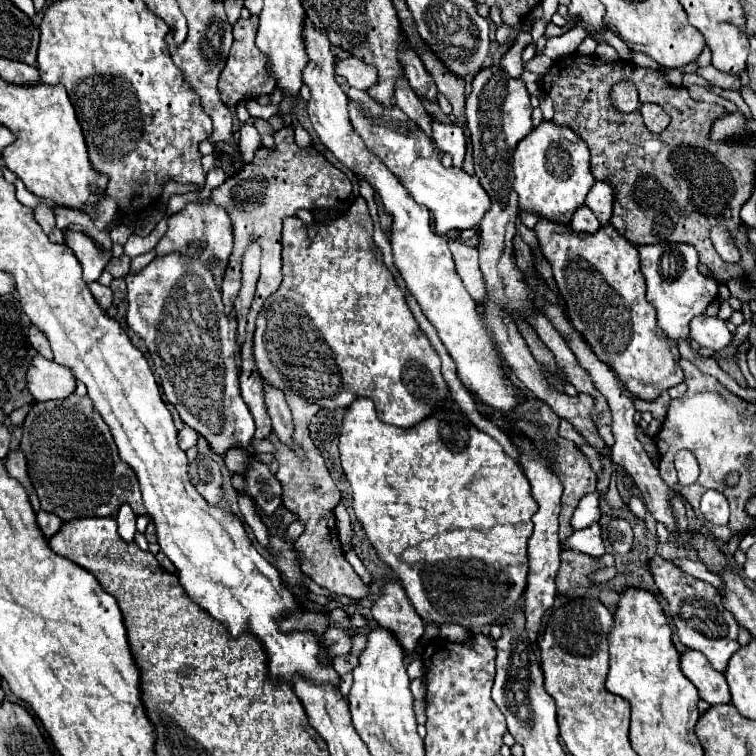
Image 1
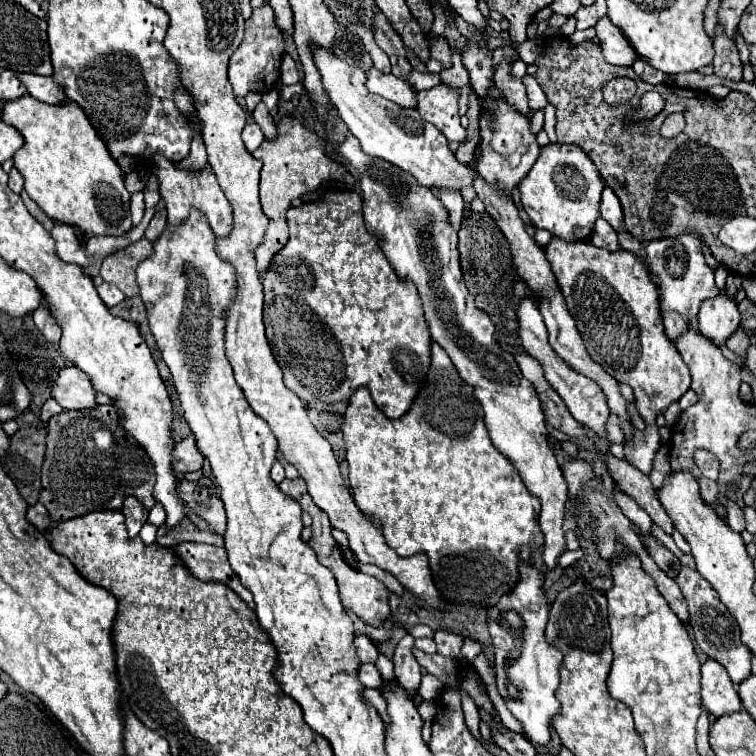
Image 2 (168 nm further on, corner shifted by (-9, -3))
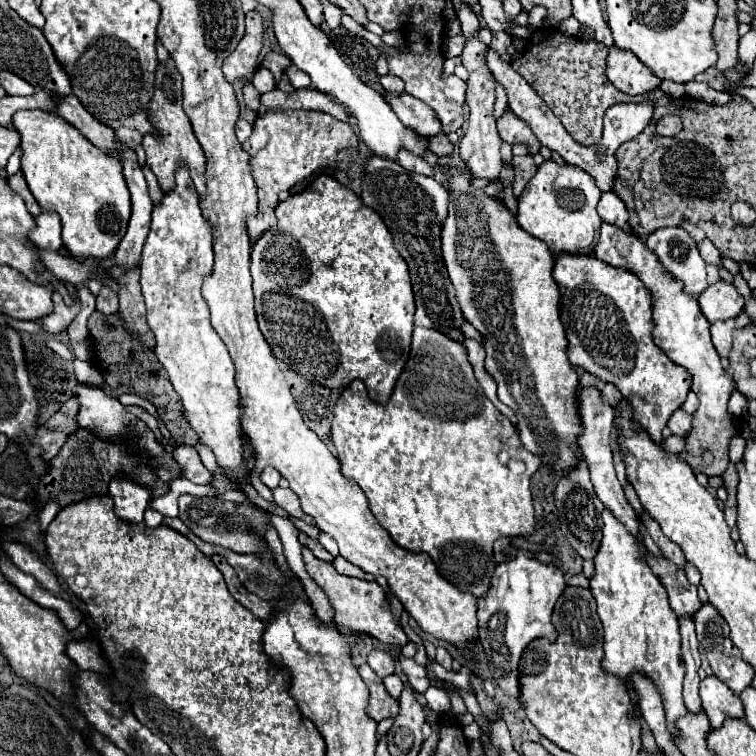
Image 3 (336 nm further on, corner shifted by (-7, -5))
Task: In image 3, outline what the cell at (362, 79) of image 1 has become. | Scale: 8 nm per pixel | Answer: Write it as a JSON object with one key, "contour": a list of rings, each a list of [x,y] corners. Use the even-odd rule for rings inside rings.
{"contour":[[[387,93],[385,99],[407,129],[413,129],[421,137],[435,137],[441,133],[441,123],[437,119],[435,111],[431,111],[431,107],[427,103],[415,99],[407,93],[403,93],[403,95]]]}

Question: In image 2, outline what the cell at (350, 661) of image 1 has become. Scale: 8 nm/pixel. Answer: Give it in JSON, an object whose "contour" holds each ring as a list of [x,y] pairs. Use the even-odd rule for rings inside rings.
{"contour":[[[367,663],[367,665],[359,667],[359,681],[365,687],[377,689],[377,685],[381,685],[381,675],[379,675],[379,671],[377,671],[377,667],[373,663]]]}

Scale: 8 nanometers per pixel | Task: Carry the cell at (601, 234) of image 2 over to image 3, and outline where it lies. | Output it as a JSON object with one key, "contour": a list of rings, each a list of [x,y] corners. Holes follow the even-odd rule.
{"contour":[[[601,225],[601,239],[595,247],[595,257],[613,265],[631,271],[637,275],[645,287],[651,291],[651,309],[653,309],[653,343],[677,365],[685,367],[693,379],[691,391],[699,397],[701,405],[693,415],[693,429],[687,433],[687,447],[685,453],[679,453],[687,463],[693,467],[693,471],[703,471],[705,475],[721,475],[729,463],[727,451],[729,451],[729,439],[739,433],[739,427],[735,419],[727,411],[727,399],[735,387],[733,379],[725,373],[725,369],[719,363],[719,355],[711,343],[709,335],[709,321],[705,319],[697,299],[693,295],[683,293],[683,283],[677,281],[645,247],[645,243],[635,233],[625,233],[623,229],[615,225]],[[709,449],[715,457],[713,463],[705,463],[701,459],[703,451]]]}

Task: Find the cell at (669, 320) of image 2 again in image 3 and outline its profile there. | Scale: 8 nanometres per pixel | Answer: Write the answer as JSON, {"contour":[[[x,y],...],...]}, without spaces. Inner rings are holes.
{"contour":[[[613,191],[601,195],[597,211],[599,211],[599,217],[605,223],[611,223],[611,225],[617,225],[617,227],[623,227],[627,223],[627,207]]]}

